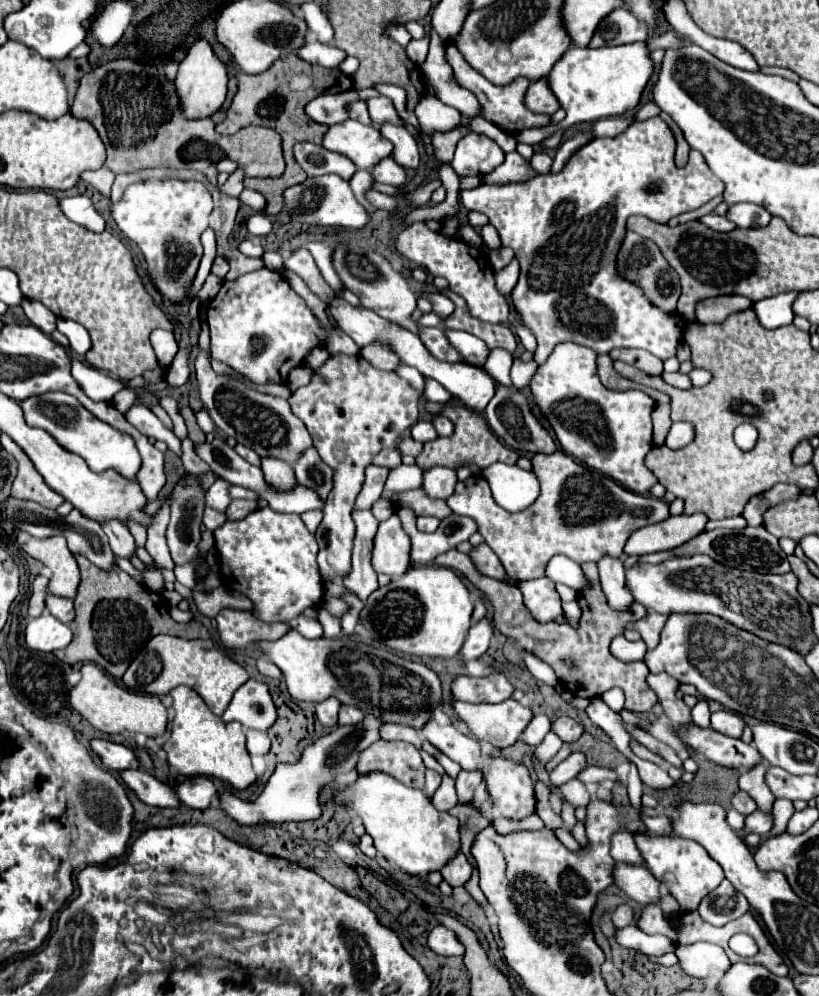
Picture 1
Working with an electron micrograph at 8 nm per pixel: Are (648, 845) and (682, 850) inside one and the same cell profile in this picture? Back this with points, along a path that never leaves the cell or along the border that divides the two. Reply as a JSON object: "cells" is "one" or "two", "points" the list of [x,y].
{"cells":"one","points":[[683,846]]}

